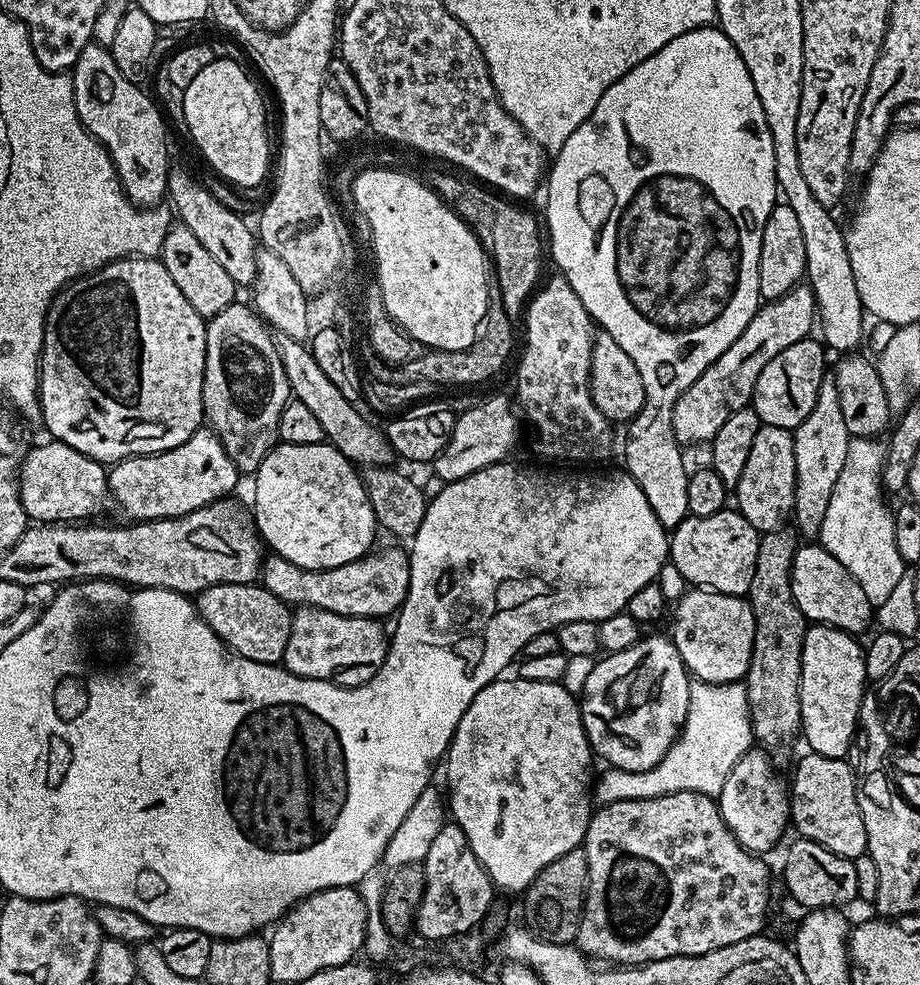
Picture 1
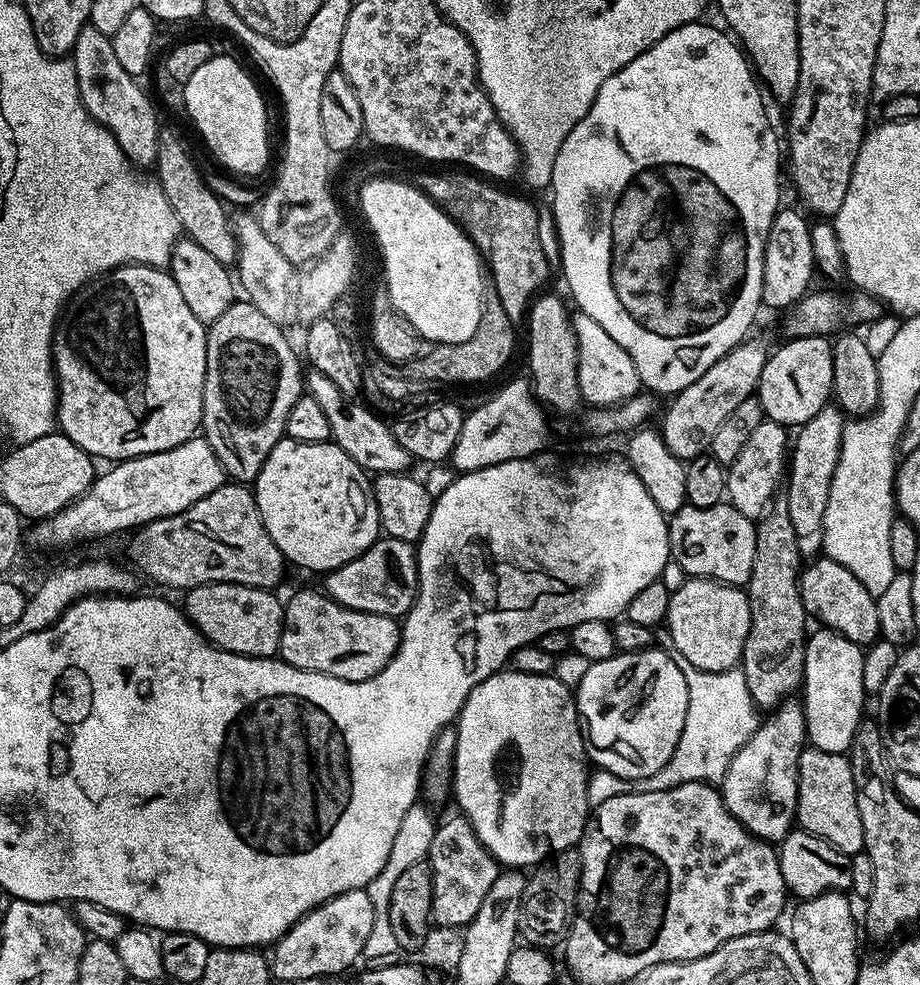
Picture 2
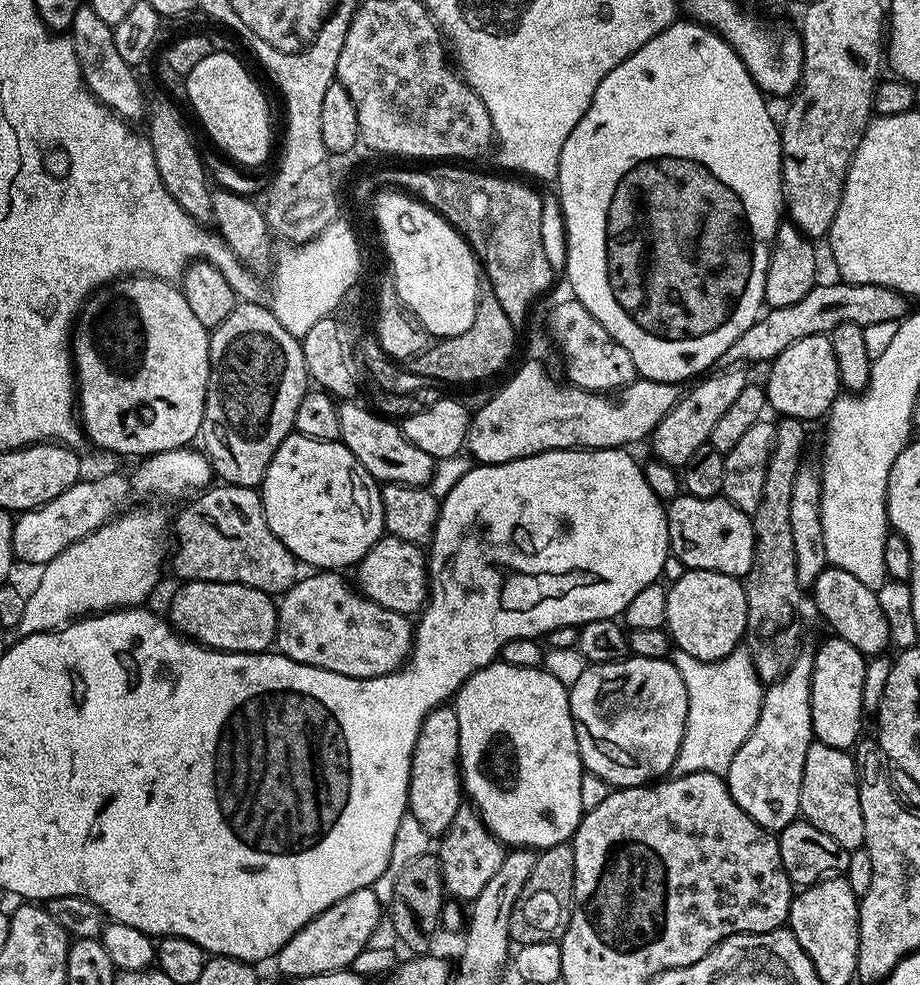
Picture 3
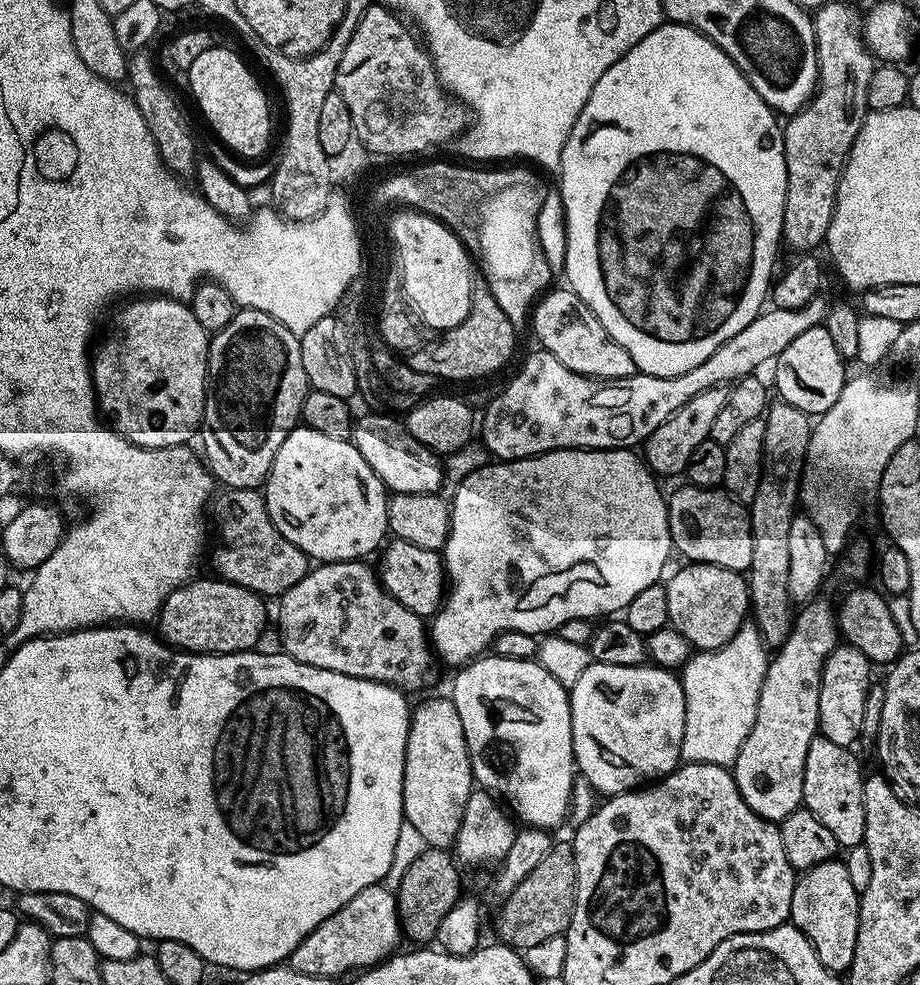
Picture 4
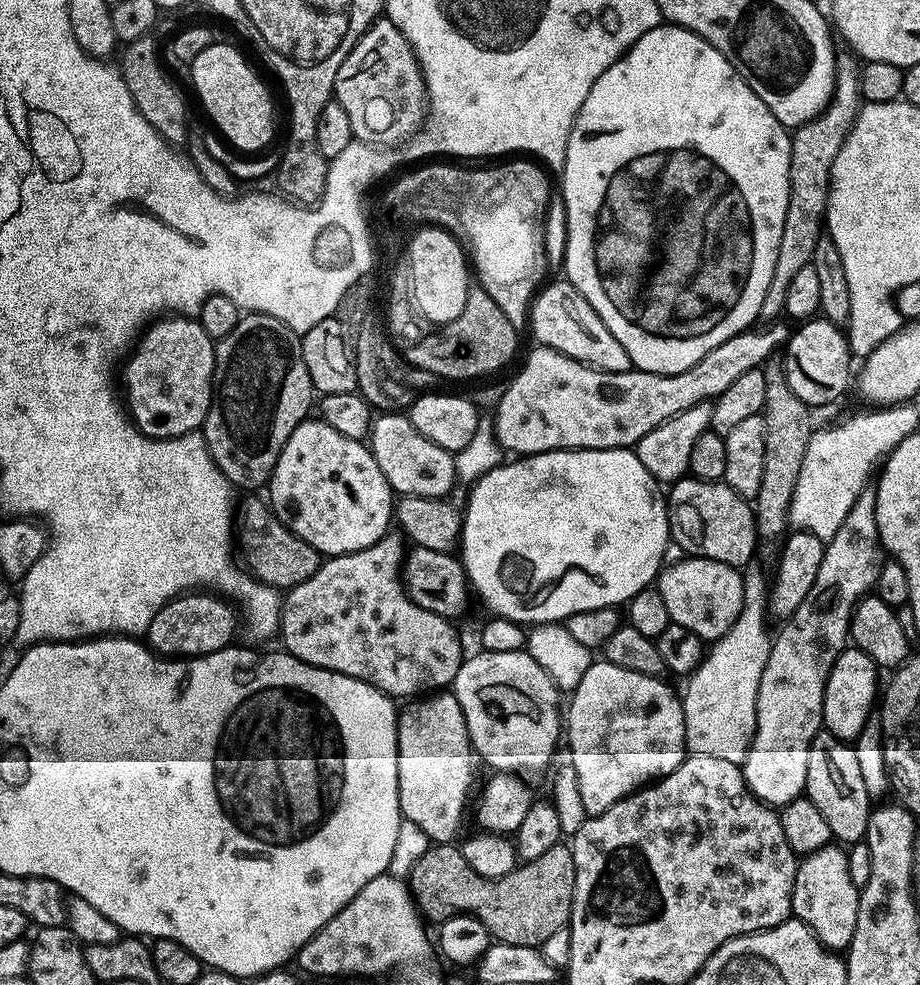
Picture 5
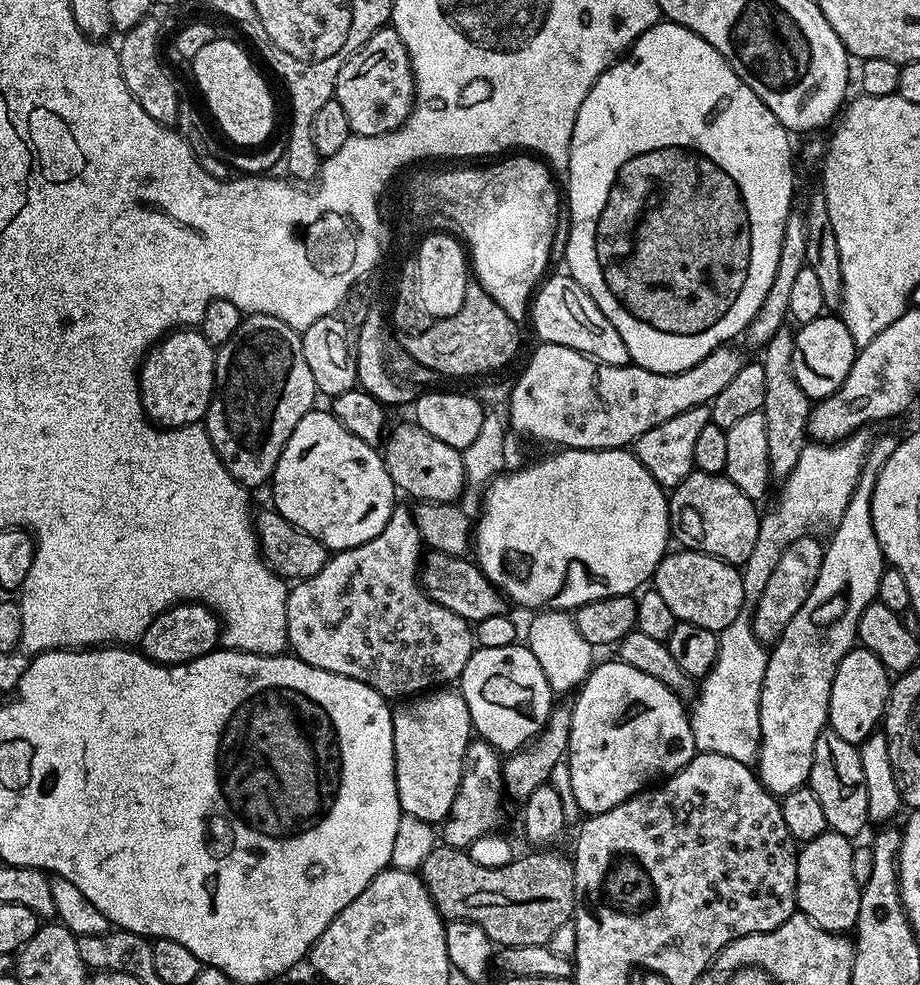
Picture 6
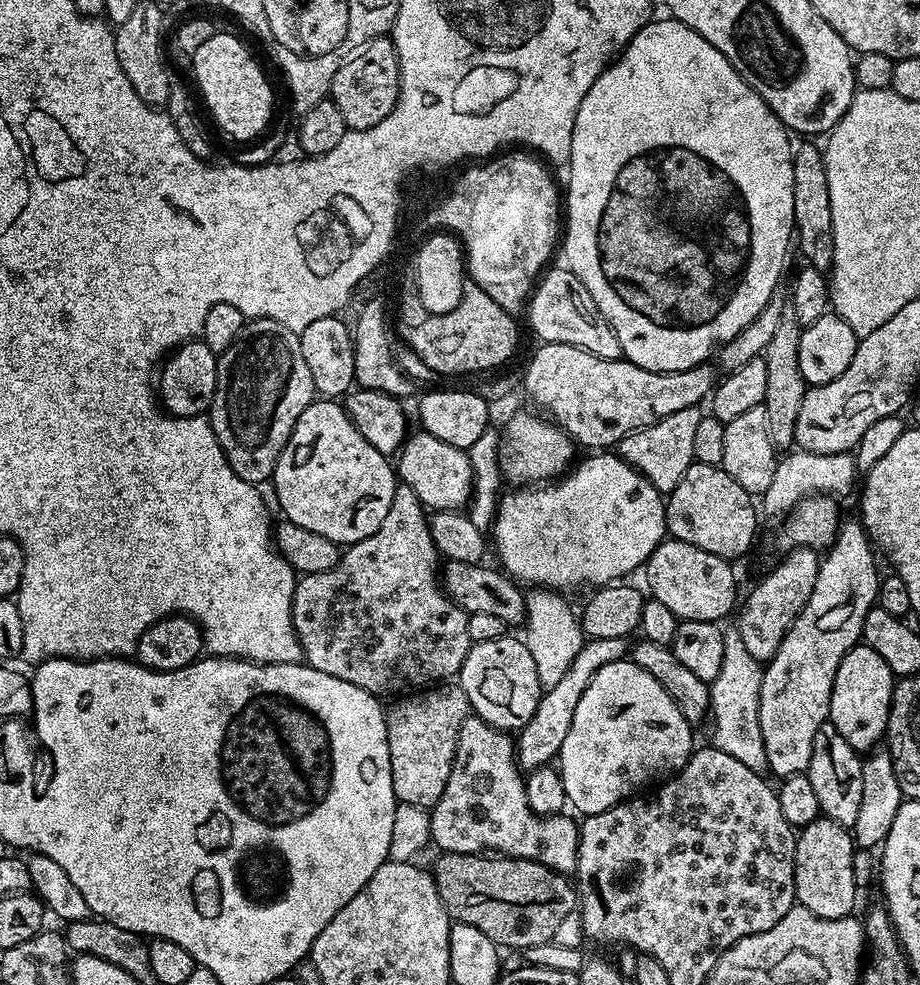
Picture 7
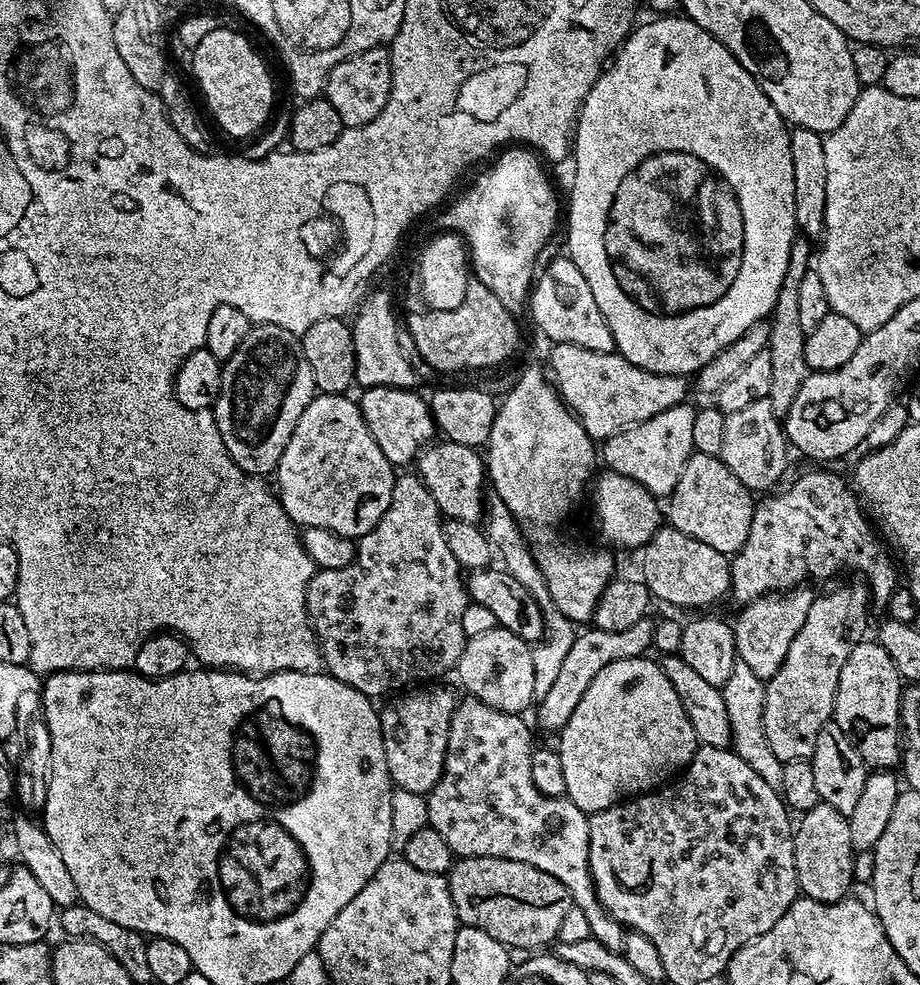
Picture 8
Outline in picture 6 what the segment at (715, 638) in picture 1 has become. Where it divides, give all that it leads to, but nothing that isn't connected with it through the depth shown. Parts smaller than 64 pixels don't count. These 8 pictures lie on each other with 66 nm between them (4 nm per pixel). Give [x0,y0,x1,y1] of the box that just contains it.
[654,550,745,634]

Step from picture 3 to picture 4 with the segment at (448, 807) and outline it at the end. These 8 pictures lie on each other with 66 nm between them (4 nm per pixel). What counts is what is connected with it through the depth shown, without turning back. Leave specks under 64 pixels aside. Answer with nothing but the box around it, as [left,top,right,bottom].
[403,696,473,849]

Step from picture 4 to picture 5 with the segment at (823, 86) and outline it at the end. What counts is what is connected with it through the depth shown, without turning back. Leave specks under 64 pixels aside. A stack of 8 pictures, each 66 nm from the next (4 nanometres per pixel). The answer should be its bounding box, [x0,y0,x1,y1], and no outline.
[759,54,862,322]

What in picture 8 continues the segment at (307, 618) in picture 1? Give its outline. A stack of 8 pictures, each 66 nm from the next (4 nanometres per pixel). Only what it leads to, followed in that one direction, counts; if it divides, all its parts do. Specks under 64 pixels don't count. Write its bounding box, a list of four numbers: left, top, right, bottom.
[308,475,470,698]

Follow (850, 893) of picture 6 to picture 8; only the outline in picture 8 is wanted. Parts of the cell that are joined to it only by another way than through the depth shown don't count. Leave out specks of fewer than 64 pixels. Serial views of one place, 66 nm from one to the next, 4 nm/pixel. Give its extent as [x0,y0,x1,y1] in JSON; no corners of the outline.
[793,802,854,904]

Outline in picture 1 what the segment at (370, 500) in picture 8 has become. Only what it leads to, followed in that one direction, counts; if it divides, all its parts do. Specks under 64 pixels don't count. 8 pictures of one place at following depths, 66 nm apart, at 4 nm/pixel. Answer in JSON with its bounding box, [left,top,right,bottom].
[254,442,378,570]

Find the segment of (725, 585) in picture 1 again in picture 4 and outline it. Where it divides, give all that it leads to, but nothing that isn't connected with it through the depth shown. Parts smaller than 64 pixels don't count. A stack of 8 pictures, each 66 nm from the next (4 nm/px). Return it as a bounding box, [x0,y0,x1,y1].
[667,487,754,574]

